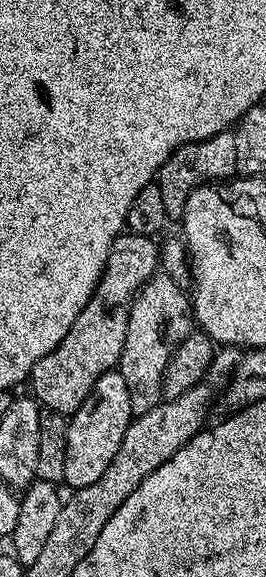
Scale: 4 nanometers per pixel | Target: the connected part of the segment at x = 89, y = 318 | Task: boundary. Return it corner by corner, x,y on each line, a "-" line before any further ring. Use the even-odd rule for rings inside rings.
122,232
107,252
107,264
101,273
99,284
87,300
83,312
75,316
71,332
59,340
59,344
47,356
43,356
29,373
28,385
33,385
32,397
44,409
72,416
85,402
93,385
108,370
121,361
123,340
127,336
129,304
134,294
143,288
147,279
159,270
159,246
153,238

